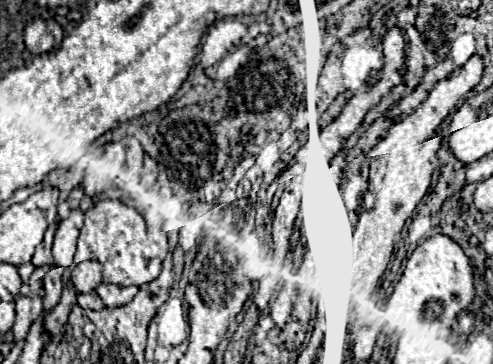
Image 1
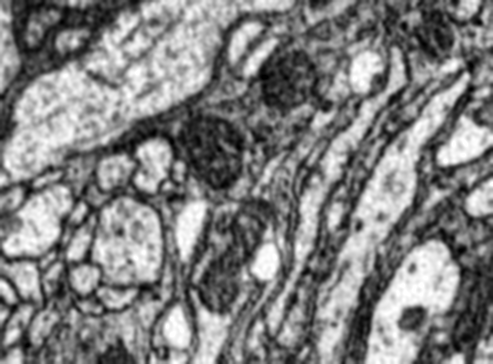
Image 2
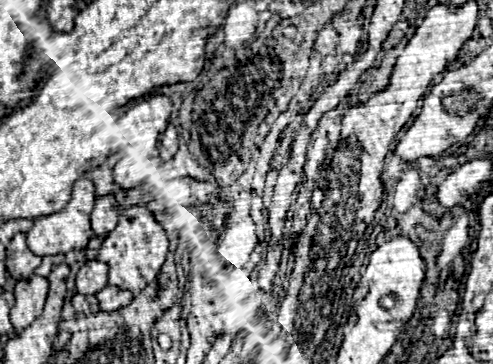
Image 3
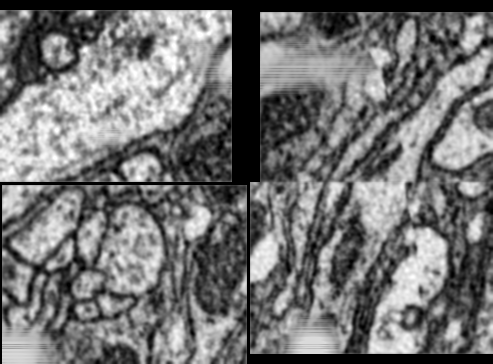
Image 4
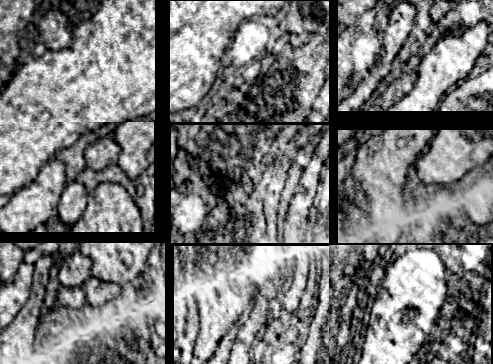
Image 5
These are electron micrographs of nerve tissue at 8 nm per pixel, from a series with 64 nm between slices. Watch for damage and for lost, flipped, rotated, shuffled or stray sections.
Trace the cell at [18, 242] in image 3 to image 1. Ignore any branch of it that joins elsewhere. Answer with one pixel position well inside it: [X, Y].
[3, 281]

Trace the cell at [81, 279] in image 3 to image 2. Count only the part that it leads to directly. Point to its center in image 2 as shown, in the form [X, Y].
[84, 278]

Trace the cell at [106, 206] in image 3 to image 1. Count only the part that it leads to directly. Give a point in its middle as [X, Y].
[64, 247]

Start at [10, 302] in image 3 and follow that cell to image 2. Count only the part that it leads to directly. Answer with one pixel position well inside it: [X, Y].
[0, 314]

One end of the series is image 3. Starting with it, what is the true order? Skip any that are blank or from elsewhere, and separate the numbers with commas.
3, 5, 4, 1, 2

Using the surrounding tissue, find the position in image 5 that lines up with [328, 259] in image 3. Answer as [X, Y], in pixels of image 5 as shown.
[344, 272]

